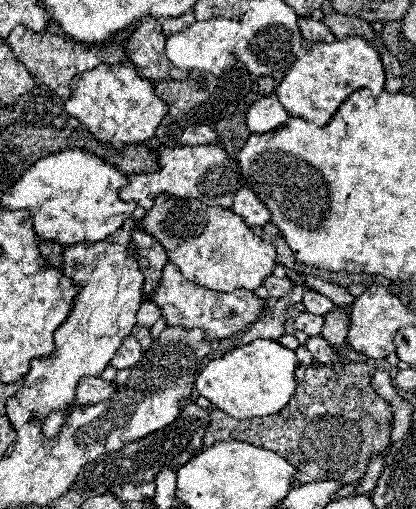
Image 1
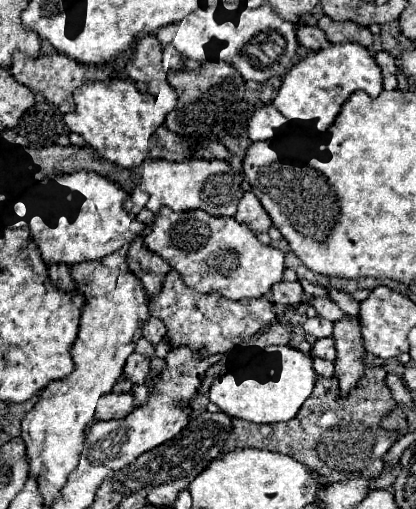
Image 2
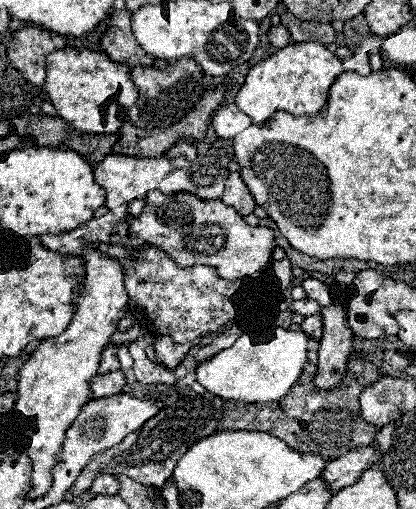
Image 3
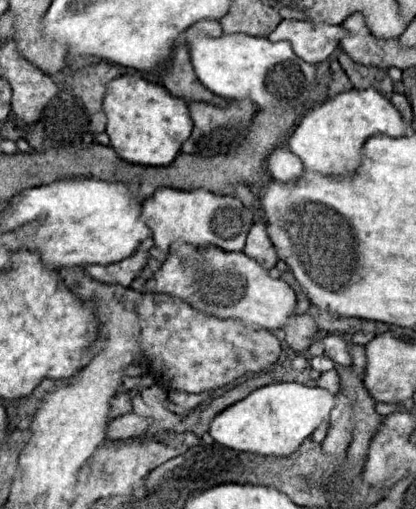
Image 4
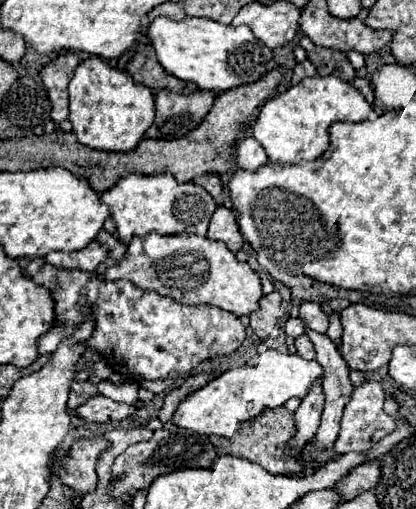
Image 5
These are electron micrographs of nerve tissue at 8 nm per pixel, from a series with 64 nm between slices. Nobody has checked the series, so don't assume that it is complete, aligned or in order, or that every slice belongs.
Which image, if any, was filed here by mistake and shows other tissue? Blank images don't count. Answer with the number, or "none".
none

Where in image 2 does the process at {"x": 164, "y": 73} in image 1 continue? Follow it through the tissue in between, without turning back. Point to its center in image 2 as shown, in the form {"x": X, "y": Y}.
{"x": 145, "y": 69}

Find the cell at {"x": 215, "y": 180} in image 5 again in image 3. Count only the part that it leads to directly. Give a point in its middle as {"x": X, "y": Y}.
{"x": 186, "y": 149}

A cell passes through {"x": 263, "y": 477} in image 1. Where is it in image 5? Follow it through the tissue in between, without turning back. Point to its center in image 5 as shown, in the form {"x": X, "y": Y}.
{"x": 213, "y": 495}

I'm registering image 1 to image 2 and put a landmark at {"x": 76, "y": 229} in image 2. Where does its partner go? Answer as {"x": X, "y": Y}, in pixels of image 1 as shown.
{"x": 69, "y": 212}

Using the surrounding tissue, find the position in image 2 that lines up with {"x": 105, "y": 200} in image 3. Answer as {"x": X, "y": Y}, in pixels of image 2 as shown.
{"x": 143, "y": 205}

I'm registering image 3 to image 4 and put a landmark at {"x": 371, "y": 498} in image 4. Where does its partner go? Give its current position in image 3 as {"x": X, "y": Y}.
{"x": 364, "y": 437}

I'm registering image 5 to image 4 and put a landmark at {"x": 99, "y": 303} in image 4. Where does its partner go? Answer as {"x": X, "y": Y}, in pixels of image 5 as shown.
{"x": 62, "y": 289}

